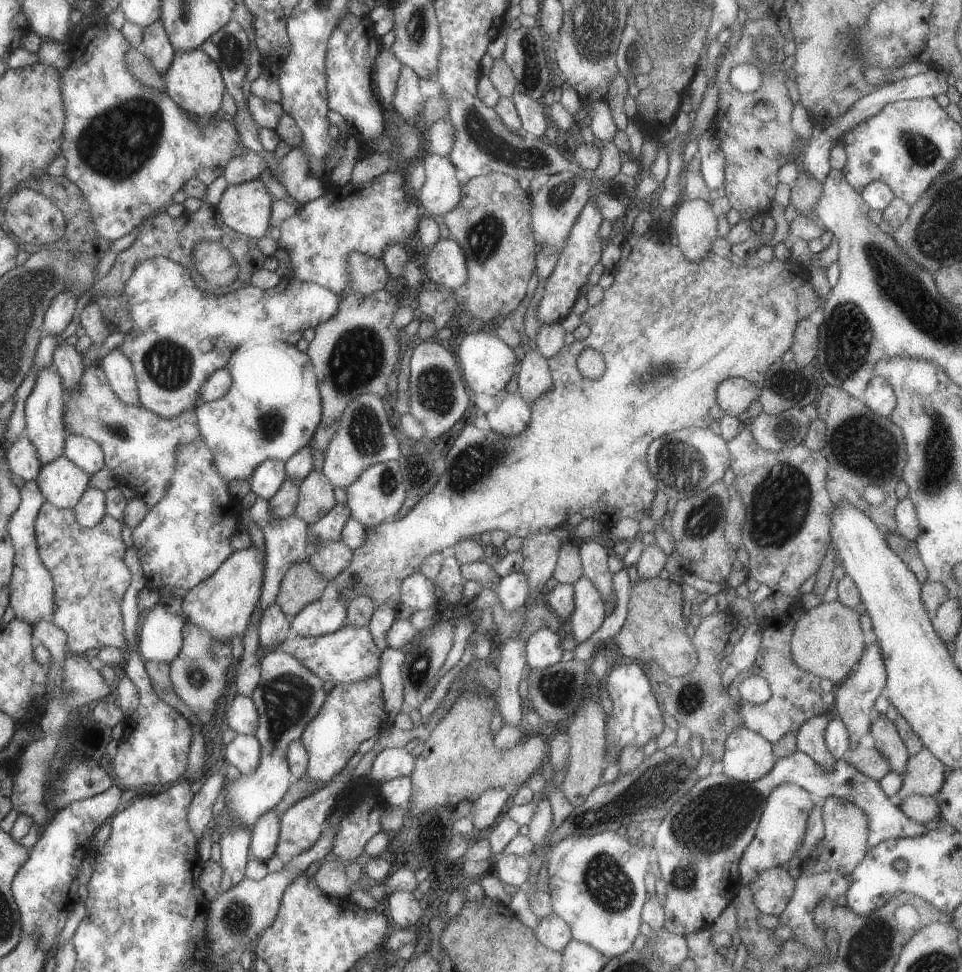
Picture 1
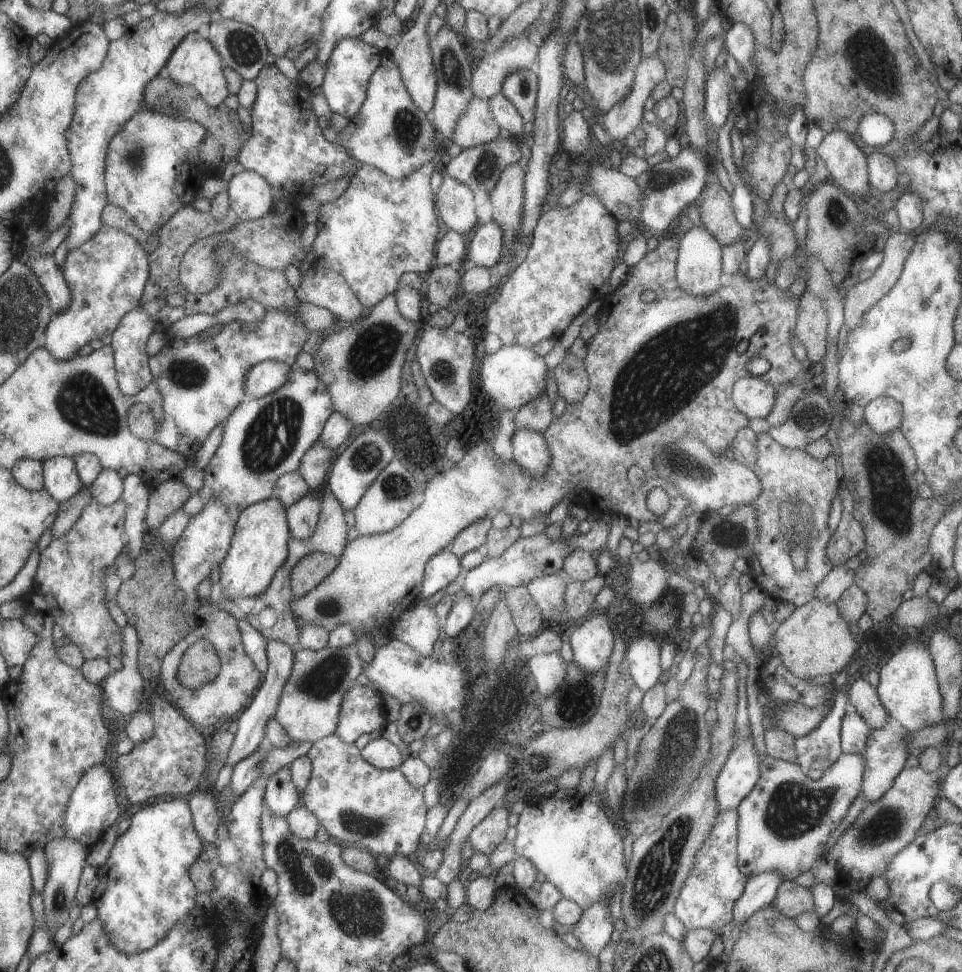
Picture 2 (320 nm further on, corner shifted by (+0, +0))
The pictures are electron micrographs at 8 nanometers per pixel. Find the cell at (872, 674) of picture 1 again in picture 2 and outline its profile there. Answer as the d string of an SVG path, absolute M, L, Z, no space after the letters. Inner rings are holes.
M841 753L839 758L822 771L819 780L810 779L796 762L787 762L766 755L760 760L757 782L749 794L736 806L736 854L739 870L748 877L774 871L781 881L793 881L796 876L815 866L823 856L823 846L835 830L851 803L857 798L862 783L862 755Z

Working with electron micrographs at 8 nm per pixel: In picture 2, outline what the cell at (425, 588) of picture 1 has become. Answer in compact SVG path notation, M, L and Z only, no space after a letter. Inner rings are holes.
M443 549L428 558L424 566L419 598L428 599L437 590L447 586L457 576L459 569L458 558Z

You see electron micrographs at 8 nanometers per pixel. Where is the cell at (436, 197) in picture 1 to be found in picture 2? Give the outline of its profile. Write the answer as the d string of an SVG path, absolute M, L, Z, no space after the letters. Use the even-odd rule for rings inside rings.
M445 173L441 174L441 186L434 195L437 216L443 220L448 229L465 234L477 222L473 191L457 179Z

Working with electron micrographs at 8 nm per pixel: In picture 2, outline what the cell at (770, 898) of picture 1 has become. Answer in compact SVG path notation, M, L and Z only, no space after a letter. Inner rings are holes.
M781 881L771 904L790 919L794 919L801 912L814 911L811 891L794 881Z

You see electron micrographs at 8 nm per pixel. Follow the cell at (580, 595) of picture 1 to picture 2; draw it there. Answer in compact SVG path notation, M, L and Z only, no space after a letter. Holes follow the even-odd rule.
M604 610L595 611L569 636L572 661L587 674L605 672L614 645L612 625Z

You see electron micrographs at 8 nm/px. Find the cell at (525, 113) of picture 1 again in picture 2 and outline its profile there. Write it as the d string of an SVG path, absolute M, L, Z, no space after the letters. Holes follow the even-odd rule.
M519 69L511 71L501 83L500 92L515 105L524 122L534 121L537 81L531 69Z

